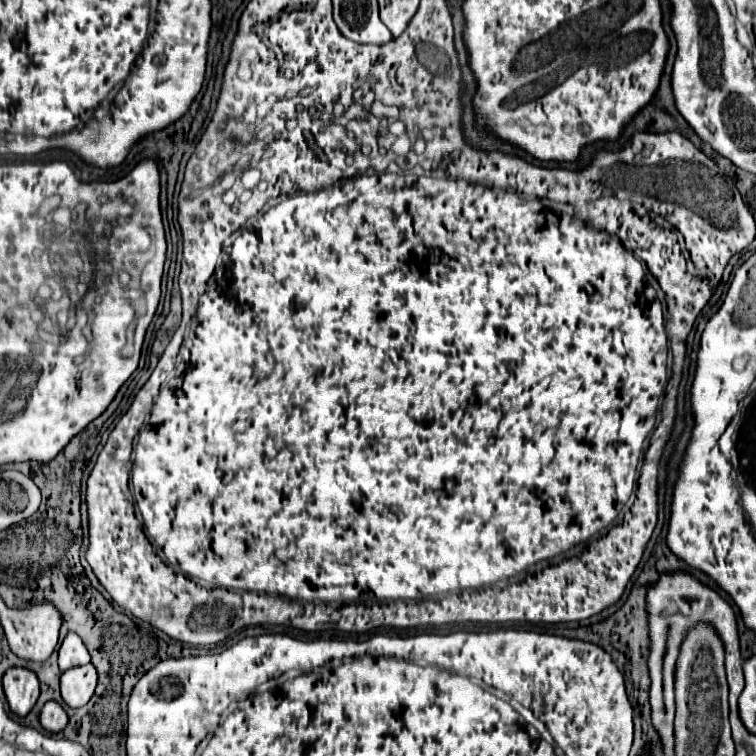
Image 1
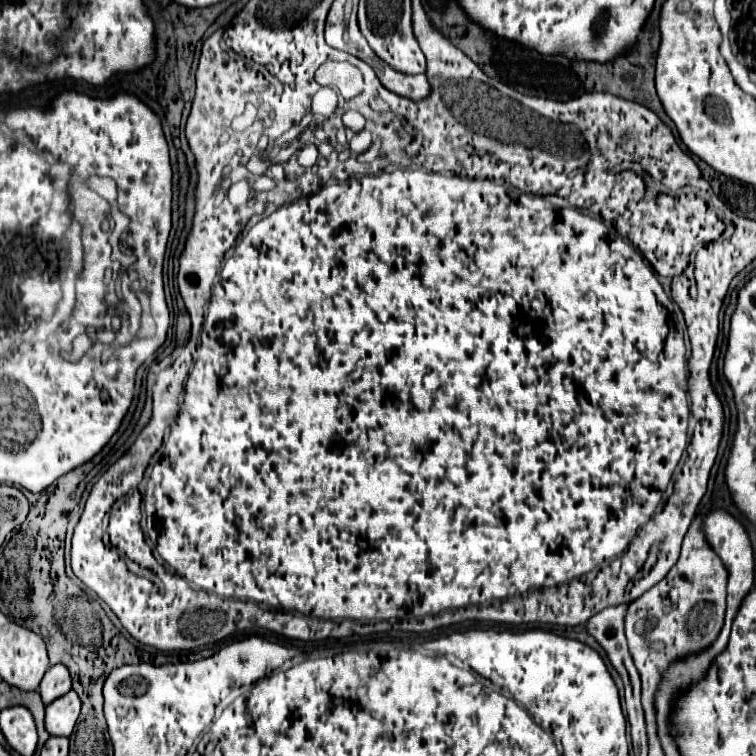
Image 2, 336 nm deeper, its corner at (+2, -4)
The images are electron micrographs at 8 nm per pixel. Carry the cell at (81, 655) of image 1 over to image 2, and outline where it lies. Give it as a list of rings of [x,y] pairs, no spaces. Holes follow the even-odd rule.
[[[54,664],[48,668],[48,672],[44,674],[42,682],[40,682],[40,694],[44,704],[54,702],[56,698],[64,696],[68,690],[72,688],[72,676],[68,672],[68,668],[64,664]]]

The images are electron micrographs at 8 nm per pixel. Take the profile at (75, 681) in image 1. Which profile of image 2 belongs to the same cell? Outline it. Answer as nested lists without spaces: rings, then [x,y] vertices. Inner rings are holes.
[[[74,690],[46,706],[46,730],[50,736],[70,736],[80,714],[80,698]]]

